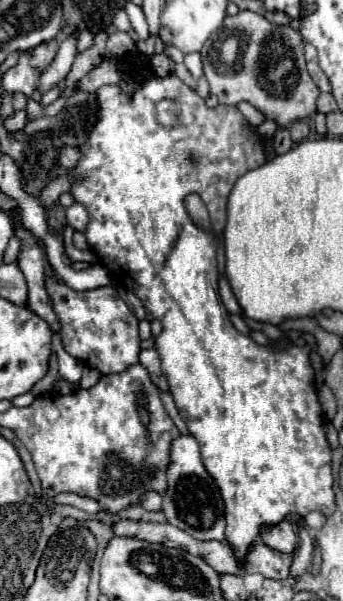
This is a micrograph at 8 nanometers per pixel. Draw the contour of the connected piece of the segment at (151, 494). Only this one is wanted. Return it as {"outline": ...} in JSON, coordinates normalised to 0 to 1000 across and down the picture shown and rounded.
{"outline":[[[434,817],[417,822],[405,837],[431,850],[469,850],[469,824],[458,817]]]}

